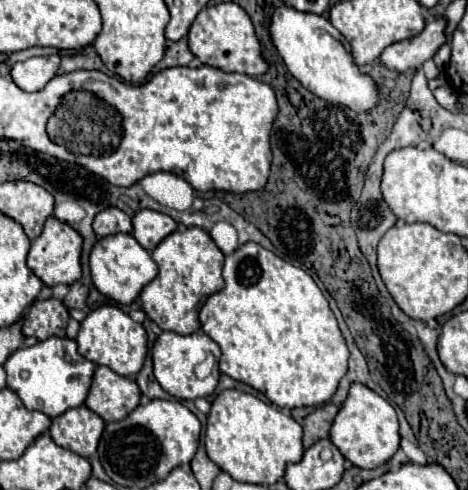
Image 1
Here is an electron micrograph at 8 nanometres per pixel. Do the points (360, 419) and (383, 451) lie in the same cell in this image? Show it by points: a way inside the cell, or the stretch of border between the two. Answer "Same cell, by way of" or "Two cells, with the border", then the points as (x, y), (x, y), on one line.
Same cell, by way of (370, 437)

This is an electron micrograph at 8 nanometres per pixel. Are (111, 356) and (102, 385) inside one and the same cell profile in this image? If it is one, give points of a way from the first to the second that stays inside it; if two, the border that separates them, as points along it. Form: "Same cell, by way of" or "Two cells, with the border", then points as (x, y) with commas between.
Two cells, with the border (96, 366), (109, 367), (109, 369), (112, 369), (113, 371), (115, 371), (115, 373), (118, 373), (123, 377), (135, 379)

